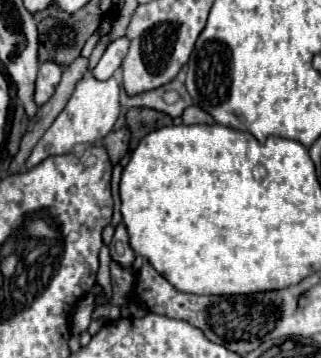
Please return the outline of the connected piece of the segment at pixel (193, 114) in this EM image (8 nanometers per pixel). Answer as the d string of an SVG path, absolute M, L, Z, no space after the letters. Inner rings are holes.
M191 105L185 109L183 113L183 123L185 125L195 125L195 123L215 123L213 117L209 113L205 113L201 107L197 105Z

